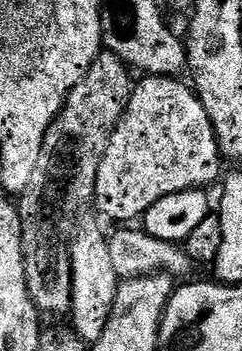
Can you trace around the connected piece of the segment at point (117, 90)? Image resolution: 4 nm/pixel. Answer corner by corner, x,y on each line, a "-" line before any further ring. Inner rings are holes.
99,54
84,80
70,93
60,115
62,139
54,150
50,175
43,180
38,191
35,189
29,196
23,197
18,206
28,292
43,315
71,313
74,277
70,245
80,225
78,217
89,206
91,209
95,205
96,176
100,172
106,145
110,143
118,121
124,116
130,103
130,92
136,85
135,79
130,77
130,67
125,66
115,54

